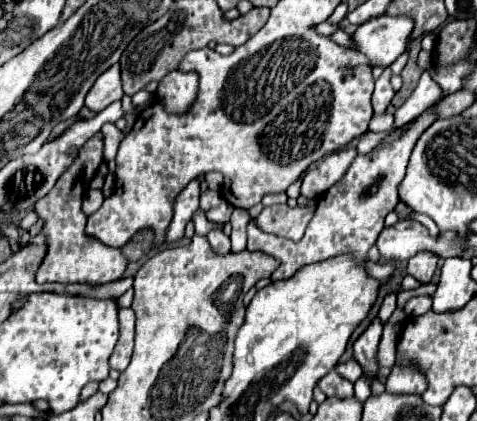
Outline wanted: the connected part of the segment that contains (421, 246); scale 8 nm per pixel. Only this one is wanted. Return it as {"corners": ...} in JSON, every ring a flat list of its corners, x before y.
{"corners":[[398,220,394,226,386,226,382,230,376,246,380,250,382,260,402,262,422,250,430,250,430,252,438,254,440,258,454,256,454,252,460,252,460,250,456,244,450,244,450,240,454,240,454,232,450,232,450,236,440,234,440,238,434,240,428,234,428,228,422,226,420,222]]}

